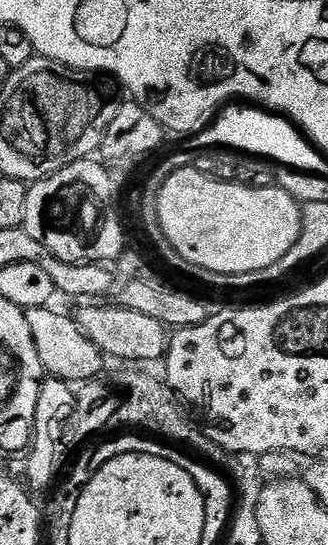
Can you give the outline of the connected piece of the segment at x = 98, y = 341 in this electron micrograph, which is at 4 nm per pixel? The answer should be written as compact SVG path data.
M105 304L82 305L85 307L75 314L75 321L83 336L100 348L102 355L118 358L121 362L160 363L164 359L170 339L165 325L159 320L151 320L151 316L143 316L143 312L131 312L120 304L101 305Z

